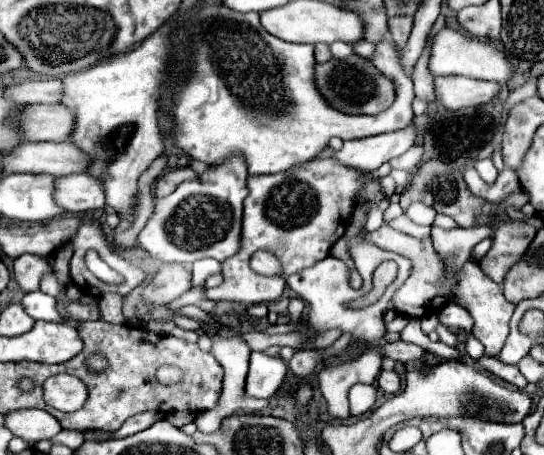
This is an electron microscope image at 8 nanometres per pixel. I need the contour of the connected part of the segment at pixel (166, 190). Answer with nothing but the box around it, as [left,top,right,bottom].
[156,167,198,197]

